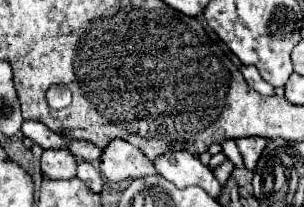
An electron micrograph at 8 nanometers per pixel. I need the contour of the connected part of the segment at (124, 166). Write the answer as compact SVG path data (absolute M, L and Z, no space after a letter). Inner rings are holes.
M123 140L109 142L103 148L103 154L99 158L99 170L111 182L133 180L133 178L157 174L157 170L153 168L153 162L147 160L139 148L131 146L129 142L123 142Z

